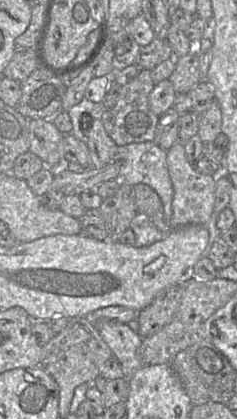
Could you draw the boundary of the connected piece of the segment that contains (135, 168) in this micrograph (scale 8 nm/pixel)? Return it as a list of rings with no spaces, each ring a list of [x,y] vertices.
[[[154,141],[117,146],[117,159],[121,163],[119,181],[130,186],[140,183],[150,186],[159,195],[163,215],[172,215],[173,186],[167,168],[167,150]]]

